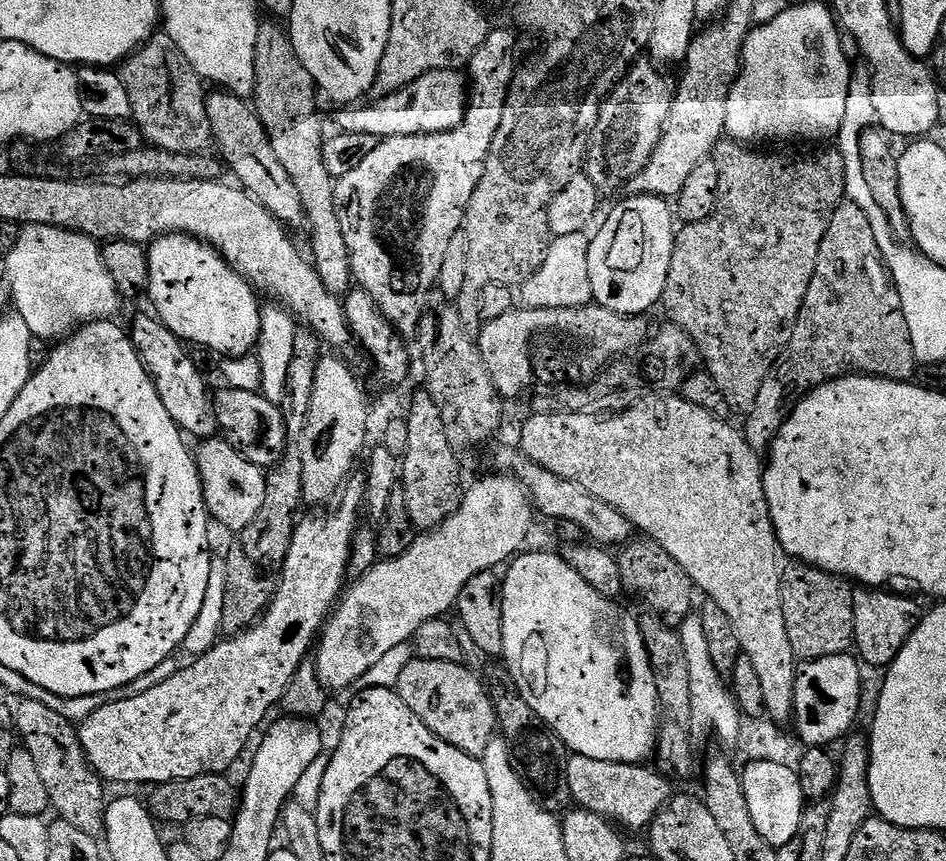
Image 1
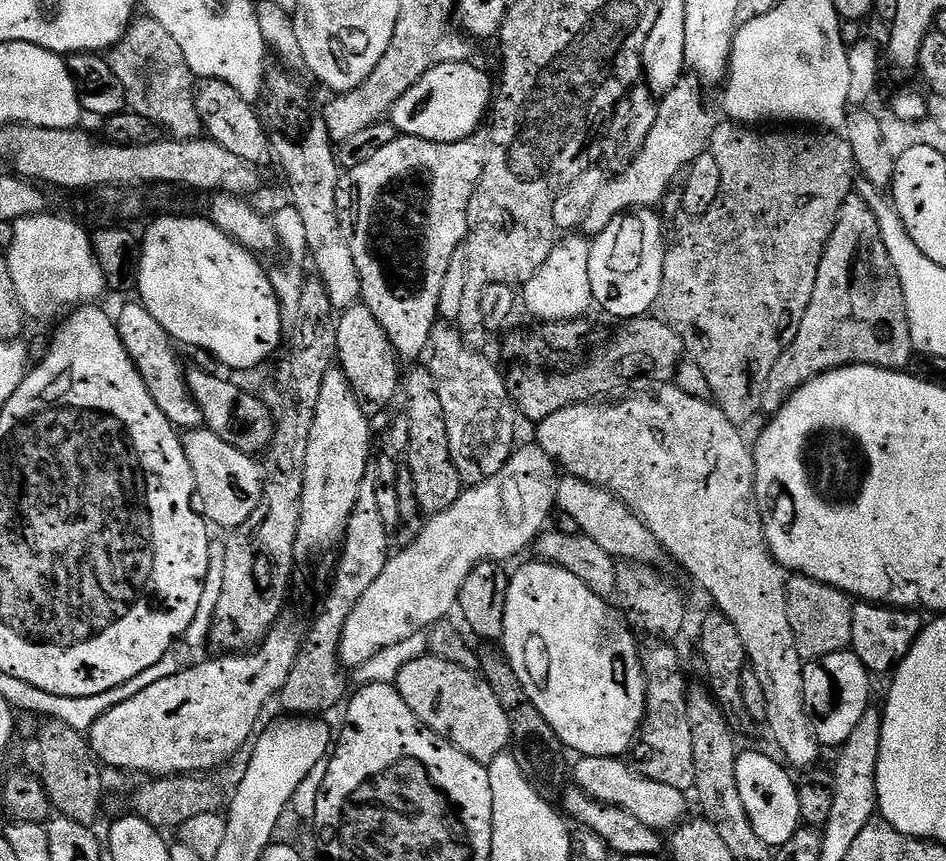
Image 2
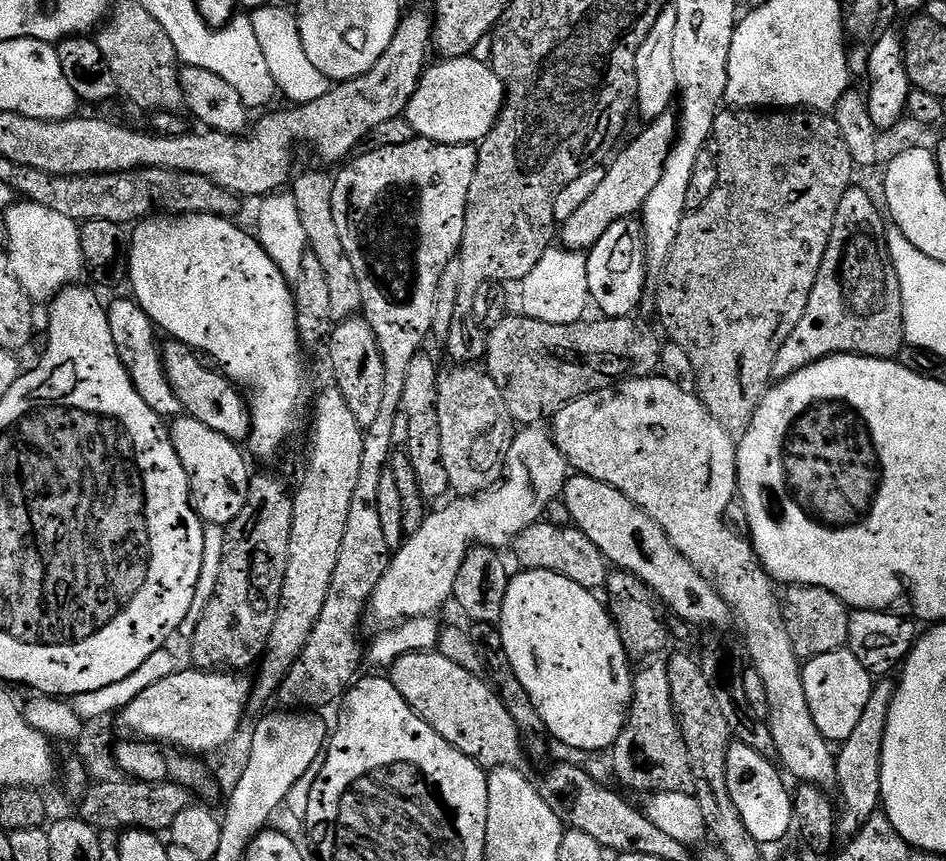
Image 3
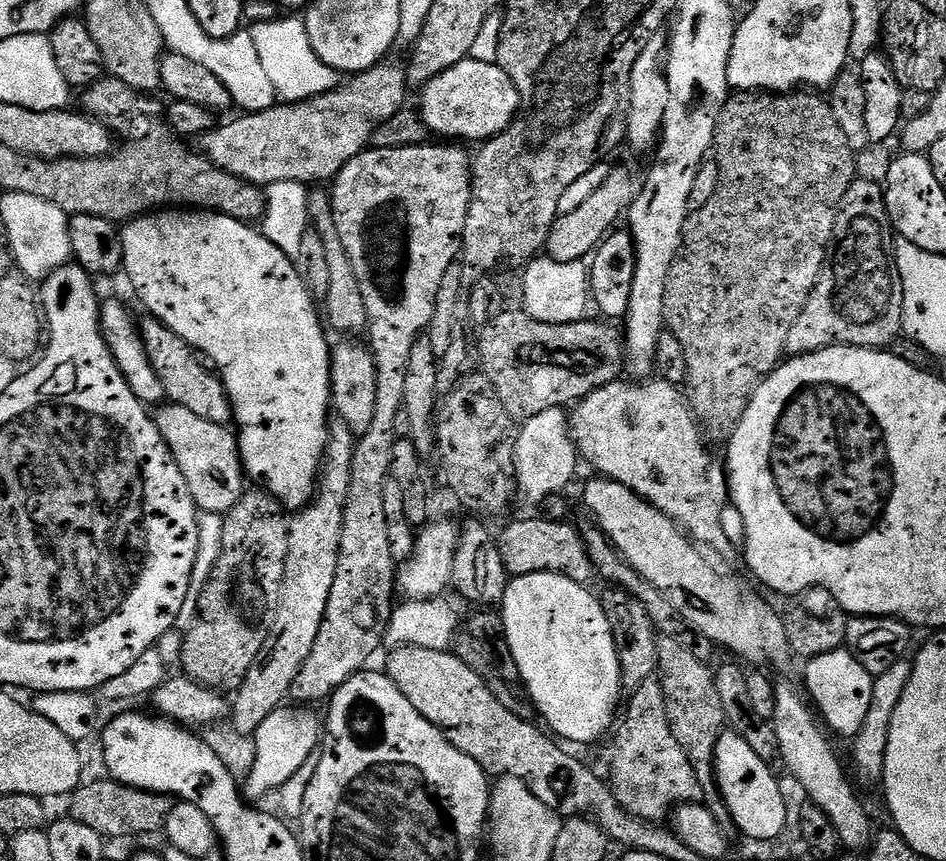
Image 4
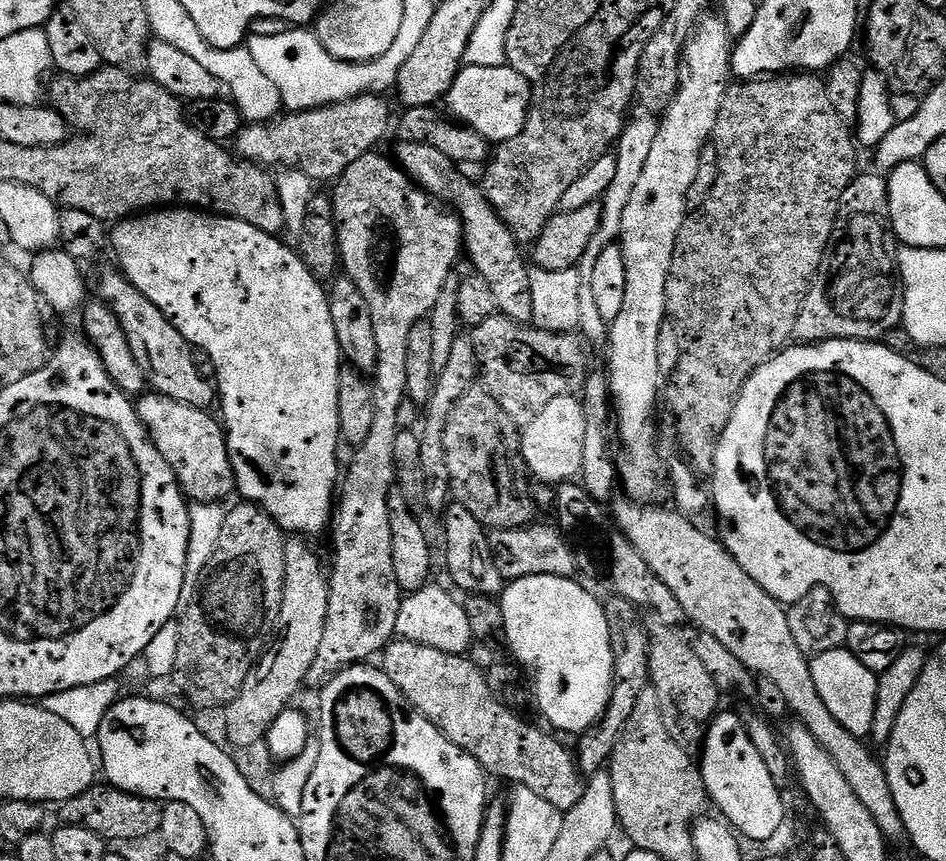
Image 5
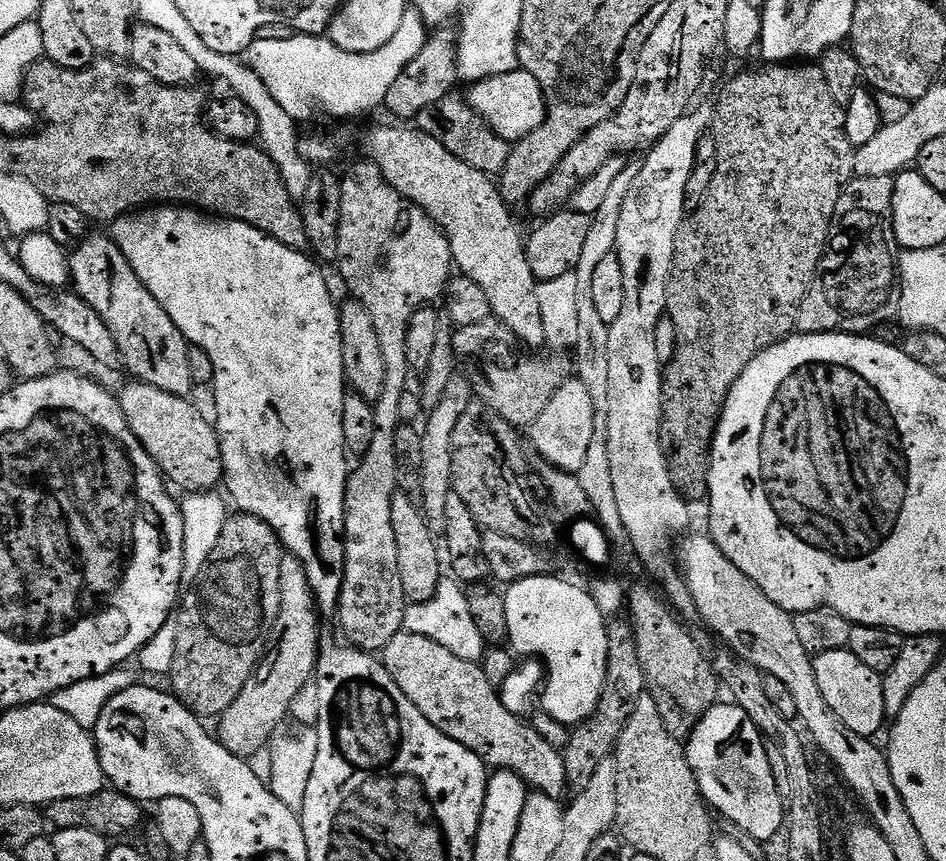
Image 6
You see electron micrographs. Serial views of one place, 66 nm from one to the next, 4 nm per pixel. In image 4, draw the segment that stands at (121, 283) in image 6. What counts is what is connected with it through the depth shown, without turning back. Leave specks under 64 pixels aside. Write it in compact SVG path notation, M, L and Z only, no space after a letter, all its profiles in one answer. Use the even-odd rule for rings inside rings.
M145 315L143 319L139 321L140 337L146 346L150 366L154 366L154 374L158 374L158 379L162 382L165 397L173 404L186 406L186 410L198 414L198 418L206 418L215 424L231 425L232 404L228 401L228 392L224 389L219 375L202 370L194 362L191 346L178 338L178 334L174 334L174 330L167 328L162 321L150 315Z

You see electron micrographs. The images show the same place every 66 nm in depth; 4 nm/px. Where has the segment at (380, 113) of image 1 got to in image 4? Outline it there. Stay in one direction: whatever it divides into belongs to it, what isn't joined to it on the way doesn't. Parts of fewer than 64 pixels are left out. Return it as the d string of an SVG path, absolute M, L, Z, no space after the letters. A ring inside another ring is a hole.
M471 58L458 62L458 66L450 66L450 70L438 74L438 78L423 85L421 92L424 93L420 96L418 111L420 117L424 119L429 133L436 135L437 132L440 135L437 137L440 138L453 136L456 139L453 141L456 142L464 142L460 140L476 140L475 142L491 140L493 136L502 134L512 125L512 119L520 110L520 95L510 74L506 74L506 70L502 70L497 63L478 62Z

